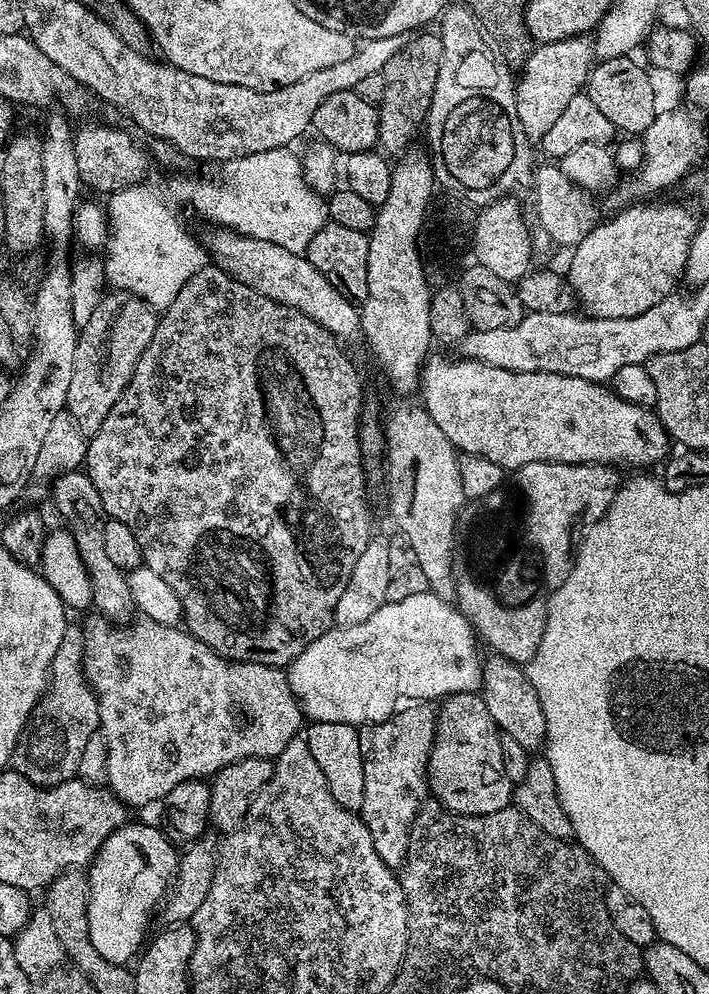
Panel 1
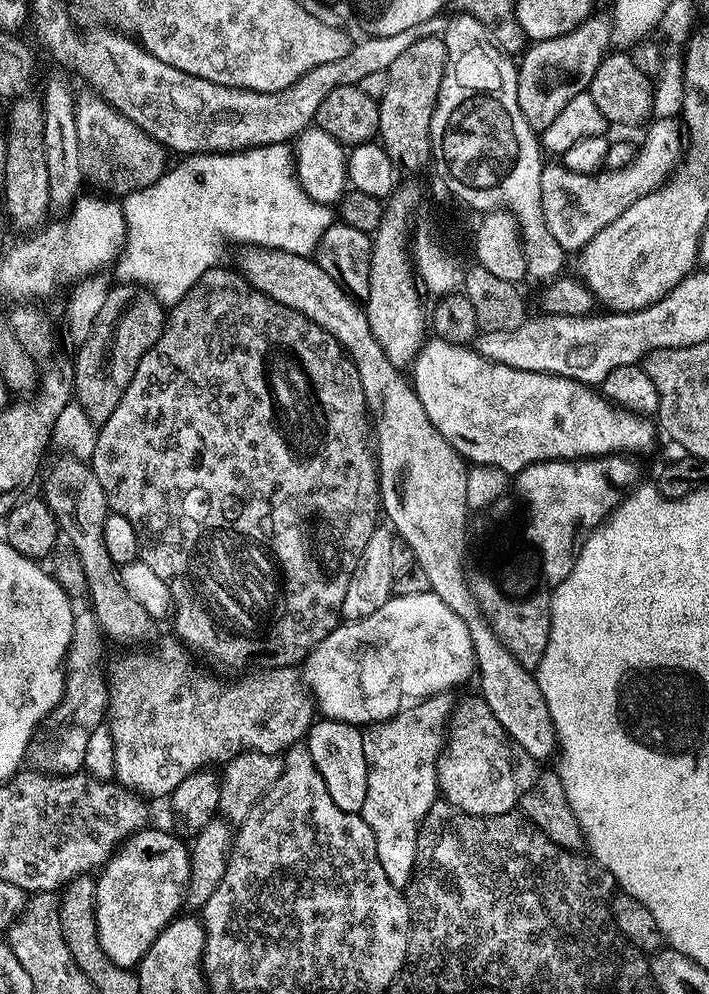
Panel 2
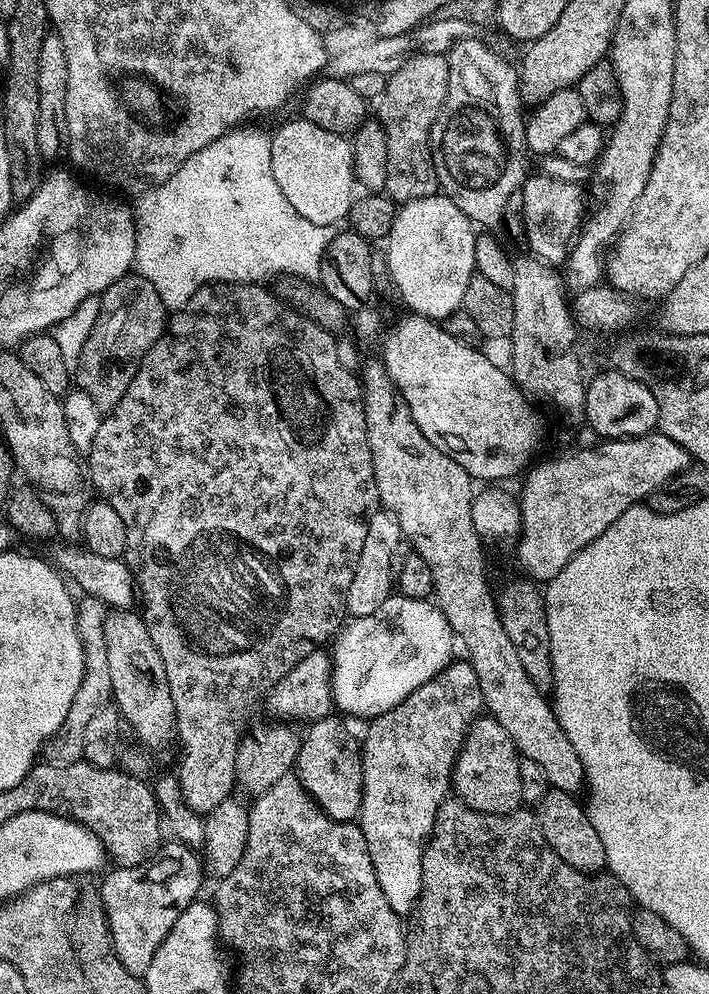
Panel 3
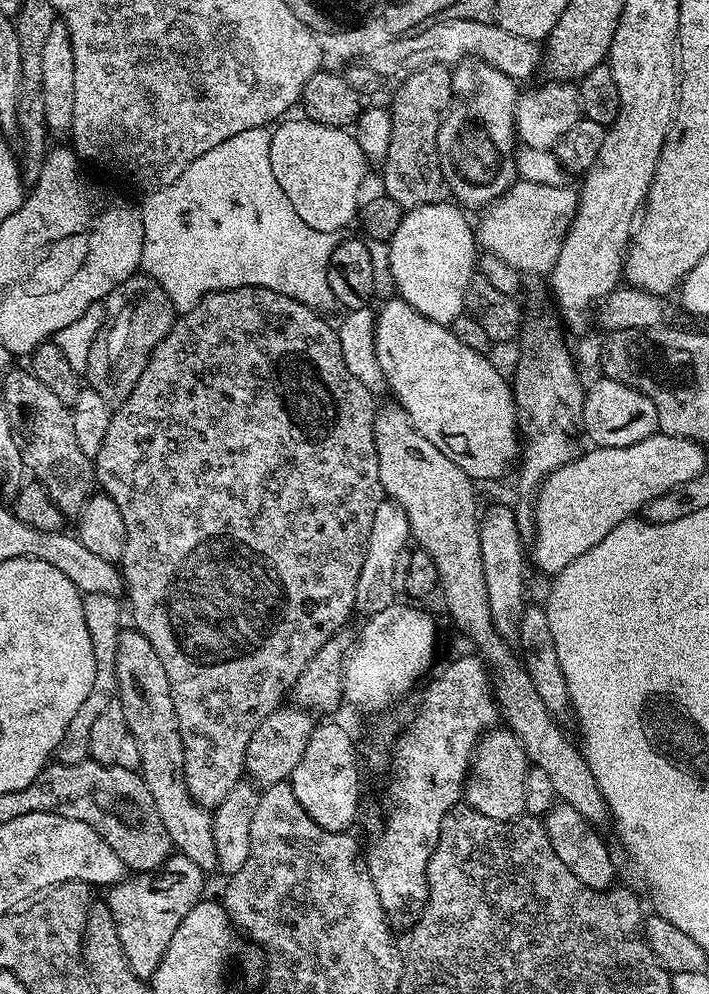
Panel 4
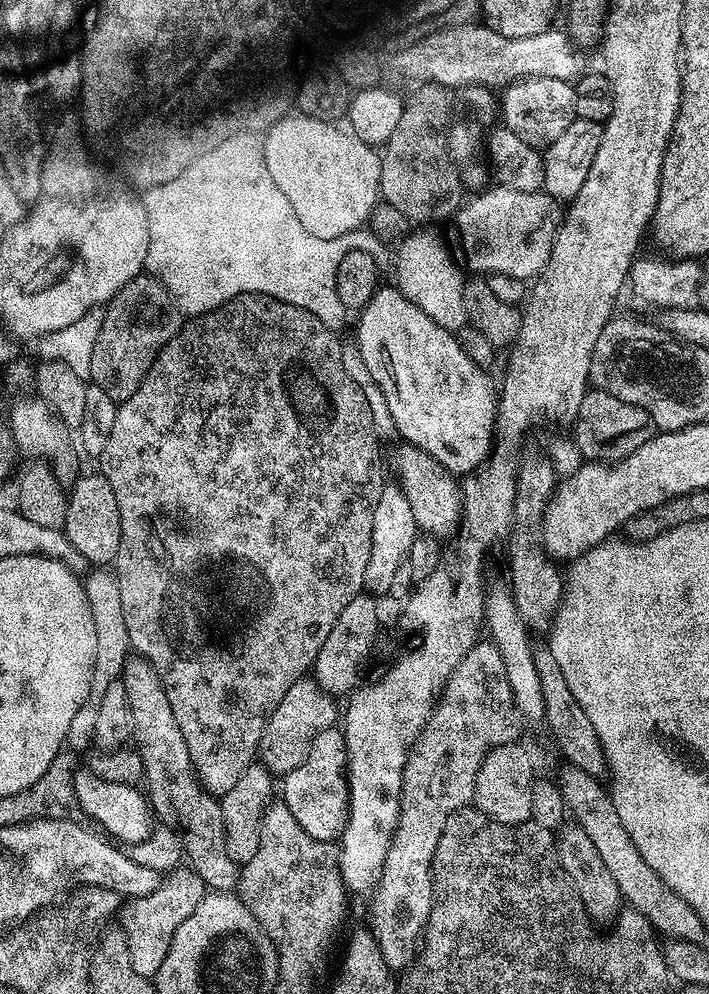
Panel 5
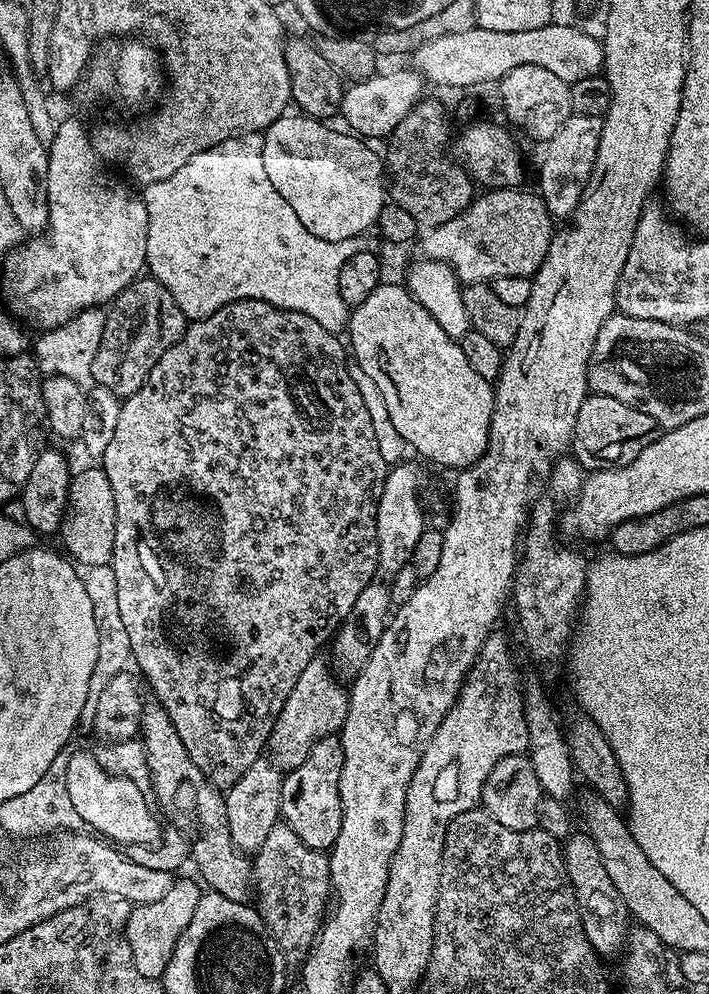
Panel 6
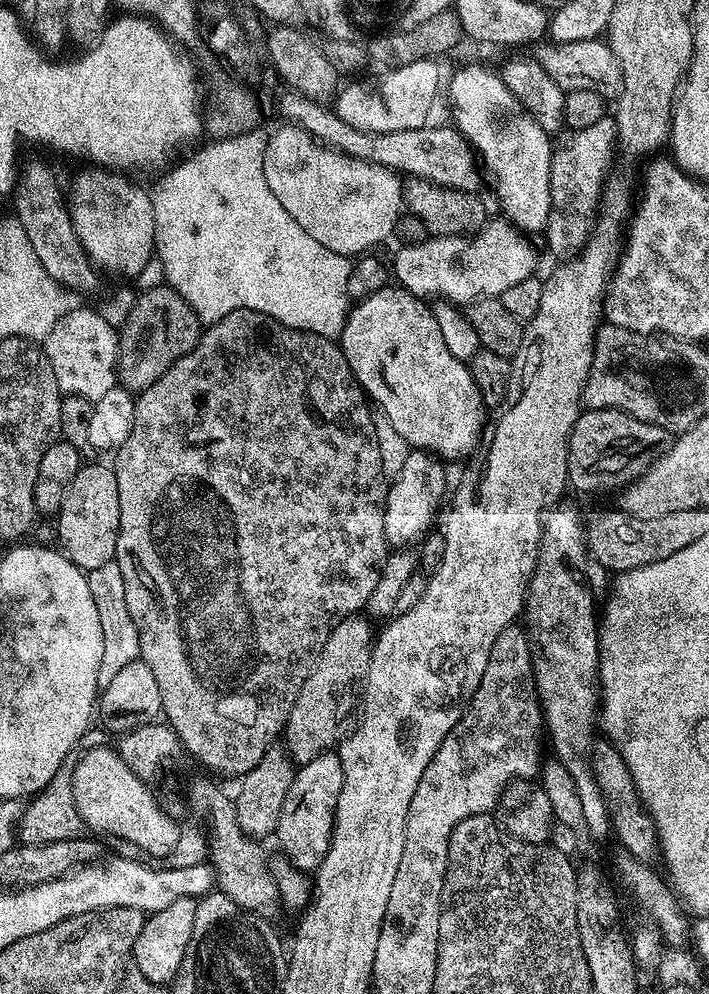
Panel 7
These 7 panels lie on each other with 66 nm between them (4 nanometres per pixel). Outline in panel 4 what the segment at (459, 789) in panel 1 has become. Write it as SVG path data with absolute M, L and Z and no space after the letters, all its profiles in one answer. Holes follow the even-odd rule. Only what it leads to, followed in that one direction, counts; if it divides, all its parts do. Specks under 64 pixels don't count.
M497 726L483 733L476 743L472 763L468 765L468 779L464 782L463 799L478 810L478 814L486 814L486 818L515 820L525 815L524 792L529 769L528 756L520 739L507 727Z

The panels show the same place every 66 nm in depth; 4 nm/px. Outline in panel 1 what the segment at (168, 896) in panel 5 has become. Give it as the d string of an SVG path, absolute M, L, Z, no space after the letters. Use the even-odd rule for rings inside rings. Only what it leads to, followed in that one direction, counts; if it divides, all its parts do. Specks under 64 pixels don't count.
M126 822L114 834L110 834L110 838L106 838L87 869L90 942L94 942L94 950L98 950L98 954L102 954L106 962L127 965L128 959L132 955L135 957L145 947L144 935L148 932L148 923L155 912L157 915L162 901L170 891L170 885L178 871L178 848L175 848L177 845L163 831L160 833L160 830L151 824Z

